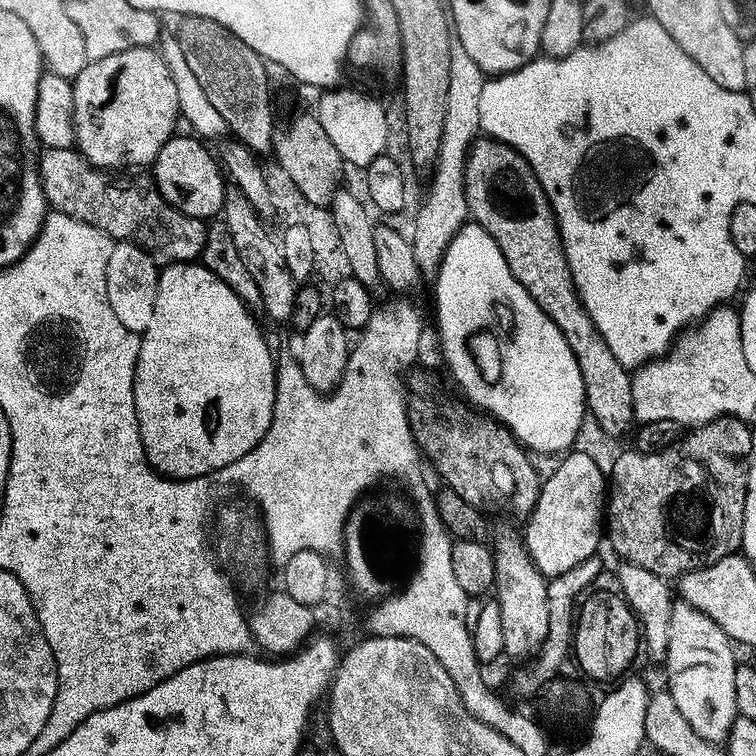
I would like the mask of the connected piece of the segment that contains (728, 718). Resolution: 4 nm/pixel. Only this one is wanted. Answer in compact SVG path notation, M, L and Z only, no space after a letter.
M685 602L672 605L668 642L662 663L668 667L666 691L674 698L682 718L694 726L702 738L713 742L729 739L733 724L737 723L734 674L738 667L733 641L729 639L706 613Z

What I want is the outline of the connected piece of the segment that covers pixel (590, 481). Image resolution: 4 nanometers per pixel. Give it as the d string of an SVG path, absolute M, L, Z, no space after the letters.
M569 451L554 475L541 483L538 502L528 517L522 539L535 566L546 578L565 573L595 555L602 544L606 474L586 452Z

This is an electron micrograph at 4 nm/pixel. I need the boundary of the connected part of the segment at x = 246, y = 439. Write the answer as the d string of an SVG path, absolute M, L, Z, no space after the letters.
M200 262L169 264L156 283L154 314L140 336L134 374L134 410L144 456L154 472L173 480L207 476L214 466L230 466L266 434L274 414L276 365L272 352L244 304Z

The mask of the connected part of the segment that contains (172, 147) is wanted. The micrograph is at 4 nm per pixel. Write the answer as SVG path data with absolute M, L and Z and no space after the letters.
M173 135L172 139L166 141L160 153L156 155L154 161L156 187L160 189L160 193L169 204L173 204L176 209L186 213L187 216L196 216L202 221L219 217L226 195L226 189L224 189L225 173L222 171L217 157L215 160L203 148L204 144L195 135L180 135Z

